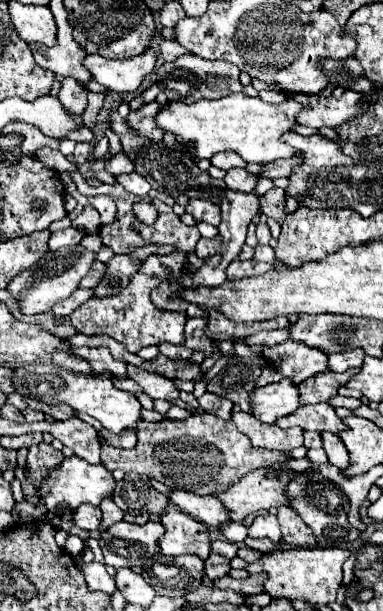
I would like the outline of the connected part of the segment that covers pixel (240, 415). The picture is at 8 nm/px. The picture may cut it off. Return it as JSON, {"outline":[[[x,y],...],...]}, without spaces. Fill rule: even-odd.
{"outline":[[[237,404],[233,406],[231,418],[233,418],[235,426],[243,434],[249,436],[249,440],[255,448],[269,448],[269,450],[289,452],[293,448],[303,446],[303,430],[301,428],[283,430],[277,424],[263,424],[251,412],[243,412]]]}

